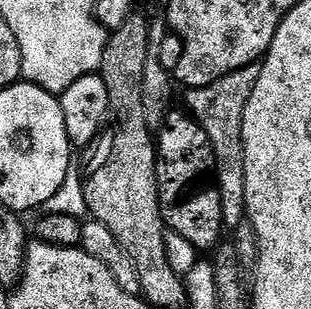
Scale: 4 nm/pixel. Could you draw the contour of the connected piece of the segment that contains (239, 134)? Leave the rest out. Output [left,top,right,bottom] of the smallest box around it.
[184,64,261,229]

